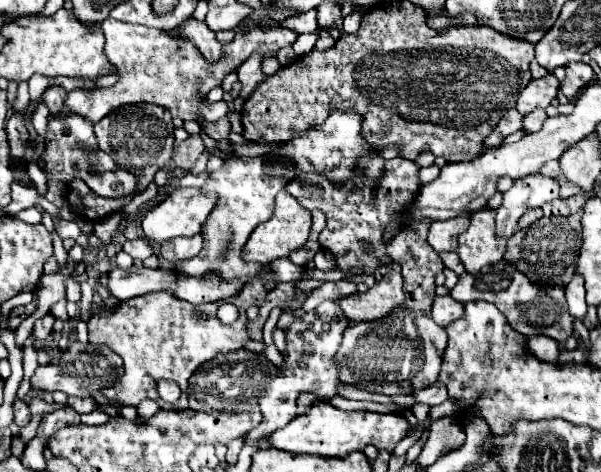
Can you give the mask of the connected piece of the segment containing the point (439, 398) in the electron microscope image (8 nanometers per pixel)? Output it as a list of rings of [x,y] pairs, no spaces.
[[[434,382],[434,384],[428,386],[428,388],[416,390],[414,396],[416,396],[418,402],[426,402],[426,404],[430,404],[430,406],[436,406],[436,404],[442,404],[442,402],[448,398],[448,392],[446,392],[446,386],[444,386],[442,382]]]

